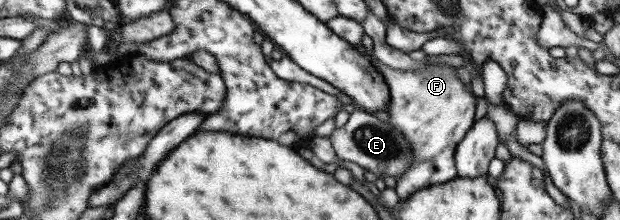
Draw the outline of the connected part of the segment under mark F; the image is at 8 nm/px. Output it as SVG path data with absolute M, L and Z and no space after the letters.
M363 34L360 43L366 49L368 59L380 72L389 90L387 125L400 133L408 146L411 163L395 178L393 188L398 200L404 201L408 195L430 187L430 184L443 184L456 177L454 149L473 125L475 104L472 94L457 78L456 69L445 64L430 64L423 60L423 68L413 71L395 70L384 65L372 54L372 40Z

